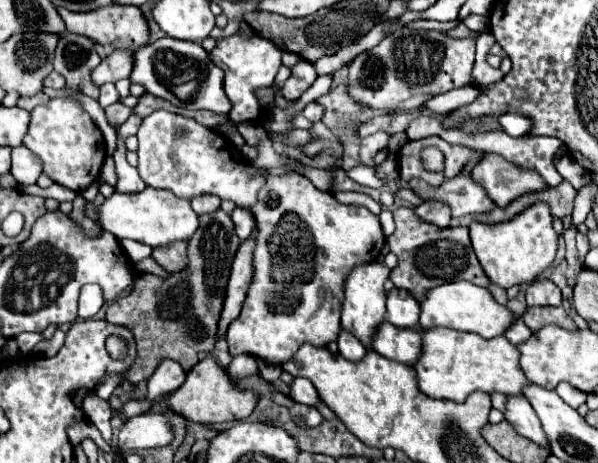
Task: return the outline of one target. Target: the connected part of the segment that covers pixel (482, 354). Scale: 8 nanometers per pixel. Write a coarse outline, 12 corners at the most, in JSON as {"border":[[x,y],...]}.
{"border":[[420,329],[418,387],[464,403],[522,395],[528,377],[504,335]]}

